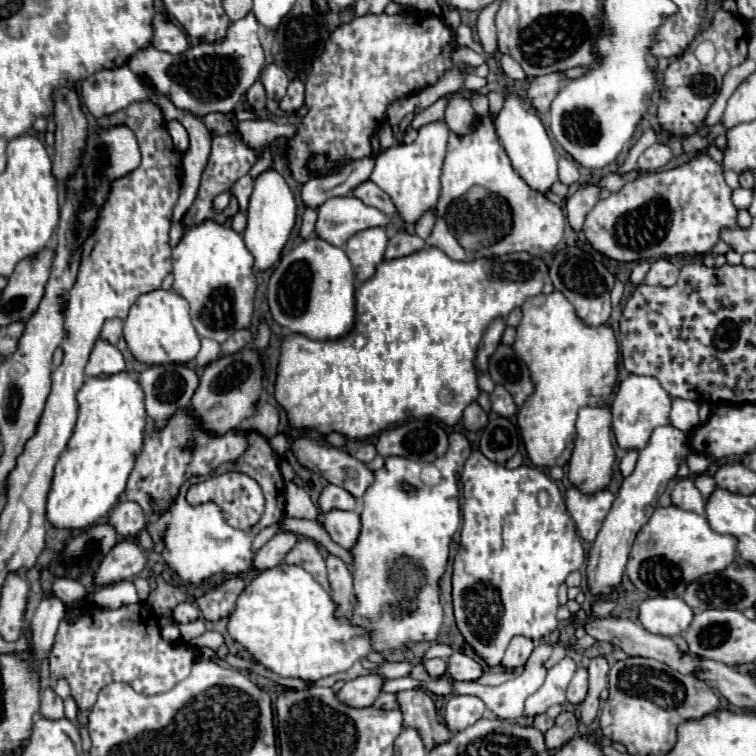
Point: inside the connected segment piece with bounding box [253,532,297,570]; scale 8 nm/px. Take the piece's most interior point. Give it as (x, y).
(273, 552)

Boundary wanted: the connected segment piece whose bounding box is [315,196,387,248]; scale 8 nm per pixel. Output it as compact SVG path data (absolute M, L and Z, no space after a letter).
M353 196L329 198L319 208L315 232L321 240L329 240L329 244L337 244L341 248L359 230L385 224L385 214L381 214L377 208L365 206L361 200Z

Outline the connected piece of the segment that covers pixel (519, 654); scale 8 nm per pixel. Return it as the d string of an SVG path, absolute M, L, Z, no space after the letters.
M515 636L503 656L503 666L505 668L517 668L521 664L525 664L525 660L529 658L529 654L535 648L535 640L529 640L527 636Z

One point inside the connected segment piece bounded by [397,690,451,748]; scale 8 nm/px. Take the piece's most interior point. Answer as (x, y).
(417, 708)

